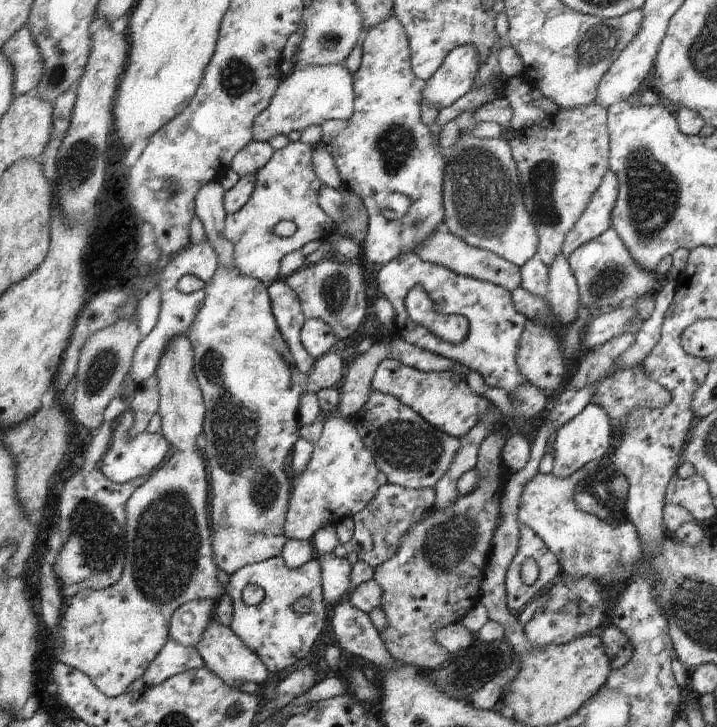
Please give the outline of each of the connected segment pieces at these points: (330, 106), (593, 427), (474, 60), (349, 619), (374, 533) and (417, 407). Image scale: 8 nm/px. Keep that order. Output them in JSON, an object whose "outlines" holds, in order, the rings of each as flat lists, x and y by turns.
{"outlines":[[[343,64,310,66,304,70,294,69,283,78,267,110,262,110,252,124,252,141,267,143,274,136,299,133,308,126,320,126,332,119,348,120,354,112,353,74]],[[588,403,576,418,572,418,568,424,564,424,560,430,556,431,553,444,554,468,551,473,556,478,566,478,582,469,587,462,608,457,612,449,610,446,612,434,608,414,600,406]],[[472,44,451,49,444,62,437,66,433,75,427,79,426,86,424,86,422,92,423,100,421,102,434,106,438,112,442,108,452,106,456,100,460,100,465,94,472,92,479,67,478,50]],[[348,597,332,609,332,634,344,651,370,660,376,668,396,668,396,659,386,650,378,630,365,612,352,606]],[[386,483,378,488,376,496,370,500,370,504,353,515,355,530,348,548,356,552,362,562,375,569,383,562,390,560,400,548,402,536,416,526,420,520,432,516,435,511,435,490,433,488,419,488,410,490,394,483]],[[390,357,378,364,371,387,373,391,394,396,396,400,412,408,430,425,458,439,464,438,478,424,480,416,484,416,492,408,489,400,472,392,465,378,458,376,456,372,425,373,406,364,400,364,398,360]]]}

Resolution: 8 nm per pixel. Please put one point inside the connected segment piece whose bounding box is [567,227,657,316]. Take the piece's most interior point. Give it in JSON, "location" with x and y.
{"location":[607,276]}

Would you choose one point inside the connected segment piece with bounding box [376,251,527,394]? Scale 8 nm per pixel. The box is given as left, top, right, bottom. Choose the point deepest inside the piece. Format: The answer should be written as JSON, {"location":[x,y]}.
{"location":[489,348]}

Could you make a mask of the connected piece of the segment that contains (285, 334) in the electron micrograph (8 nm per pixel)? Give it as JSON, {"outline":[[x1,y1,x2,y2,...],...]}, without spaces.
{"outline":[[278,278,267,285,267,292,271,302,272,314,277,322,278,331,292,354,293,362,302,374,312,370,314,359,302,346,300,331,305,321,296,293]]}

